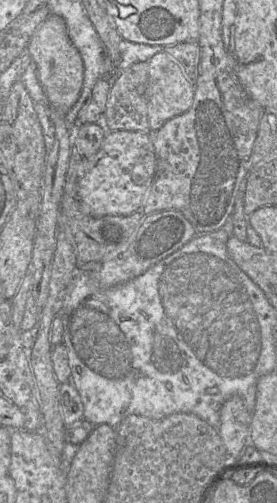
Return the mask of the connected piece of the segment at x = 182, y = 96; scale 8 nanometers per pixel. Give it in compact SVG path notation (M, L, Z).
M159 52L148 60L146 85L147 118L150 130L158 130L167 120L189 109L194 97L194 84L189 81L180 64L165 52Z

